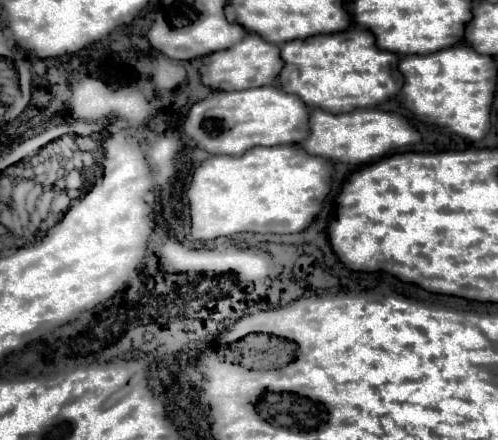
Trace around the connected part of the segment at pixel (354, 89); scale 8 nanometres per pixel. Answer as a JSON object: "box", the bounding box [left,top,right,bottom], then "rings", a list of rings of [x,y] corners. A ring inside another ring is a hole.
{"box":[275,28,403,112],"rings":[[[361,28],[285,42],[281,46],[281,58],[285,66],[277,74],[275,84],[283,92],[299,96],[309,108],[323,108],[327,112],[377,106],[385,98],[397,96],[403,84],[397,70],[397,54],[379,50],[373,34]]]}

